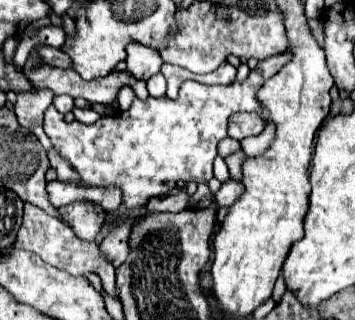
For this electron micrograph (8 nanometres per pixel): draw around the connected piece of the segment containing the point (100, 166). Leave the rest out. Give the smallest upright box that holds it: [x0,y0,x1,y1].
[43,52,291,210]

